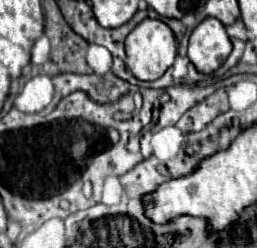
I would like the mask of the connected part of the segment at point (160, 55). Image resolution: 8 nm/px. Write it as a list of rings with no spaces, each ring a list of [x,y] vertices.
[[[143,19],[127,35],[125,51],[127,69],[141,81],[153,81],[173,65],[177,41],[163,21]]]

